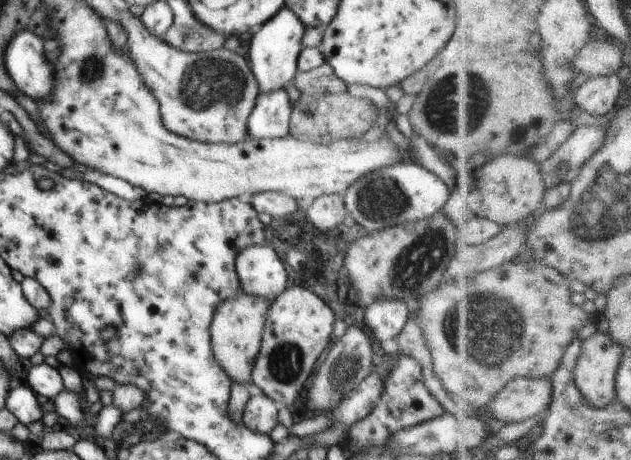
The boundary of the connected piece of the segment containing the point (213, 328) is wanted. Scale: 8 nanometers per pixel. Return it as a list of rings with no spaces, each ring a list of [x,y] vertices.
[[[241,291],[235,298],[223,301],[216,308],[210,326],[210,339],[215,360],[233,383],[250,383],[252,368],[260,353],[262,332],[271,302]]]

